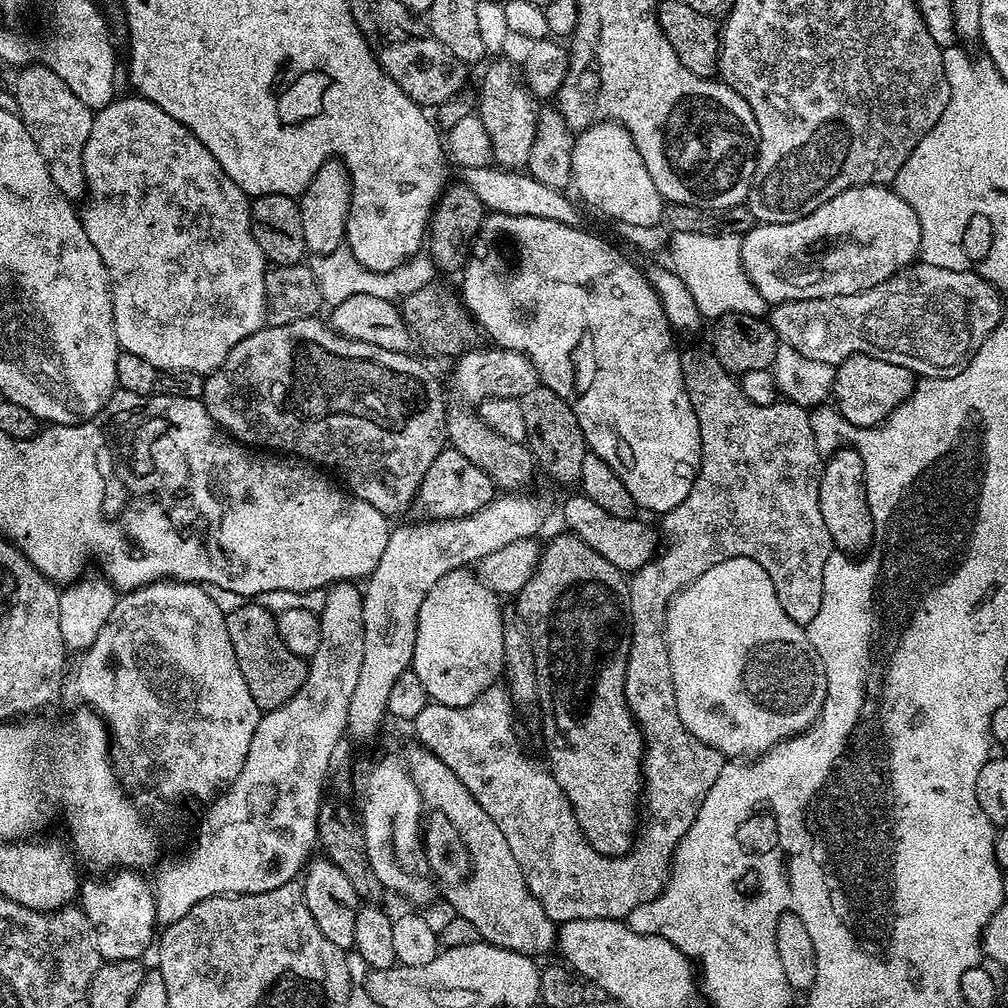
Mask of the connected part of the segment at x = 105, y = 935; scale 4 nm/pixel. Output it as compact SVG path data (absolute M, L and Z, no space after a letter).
M116 870L105 880L84 880L81 883L78 893L79 907L84 909L86 918L92 927L92 937L94 938L94 946L98 946L98 954L101 961L109 960L140 960L143 957L143 952L148 947L153 947L154 932L157 929L156 923L156 900L153 889L143 880L143 875L140 875L134 870Z

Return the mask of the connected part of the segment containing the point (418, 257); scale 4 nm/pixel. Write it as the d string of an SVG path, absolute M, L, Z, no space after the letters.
M340 247L332 251L328 256L315 256L309 263L309 268L318 282L319 293L322 294L324 304L327 307L338 305L346 301L351 295L369 294L374 298L381 298L395 303L401 298L435 281L438 269L432 260L432 256L424 250L417 252L402 266L395 268L394 272L372 272L366 270L356 258L351 249Z

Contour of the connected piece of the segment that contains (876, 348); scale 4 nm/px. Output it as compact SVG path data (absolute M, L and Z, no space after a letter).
M916 262L905 268L903 272L898 272L890 277L886 282L882 282L865 292L846 294L845 296L823 296L822 298L810 298L809 300L787 300L784 304L775 305L771 309L772 313L767 313L766 319L776 331L780 344L788 344L794 350L798 350L798 354L806 354L806 358L814 358L818 362L826 362L835 366L851 356L866 354L874 358L882 358L882 362L894 362L894 366L906 366L906 370L910 370L913 376L917 378L951 380L966 367L972 355L978 350L978 346L982 346L984 339L1000 324L1000 319L1006 314L1003 303L1005 304L1005 301L998 289L991 282L980 277L979 271L969 270L958 273L955 270L942 270L938 269L937 266Z

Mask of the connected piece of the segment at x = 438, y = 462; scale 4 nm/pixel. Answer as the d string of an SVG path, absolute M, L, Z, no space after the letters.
M445 446L438 458L434 458L430 470L426 470L426 478L422 478L422 486L416 492L414 504L425 512L425 517L453 520L482 510L497 495L497 486L486 474L486 470L474 466L474 462L458 454L458 450Z

